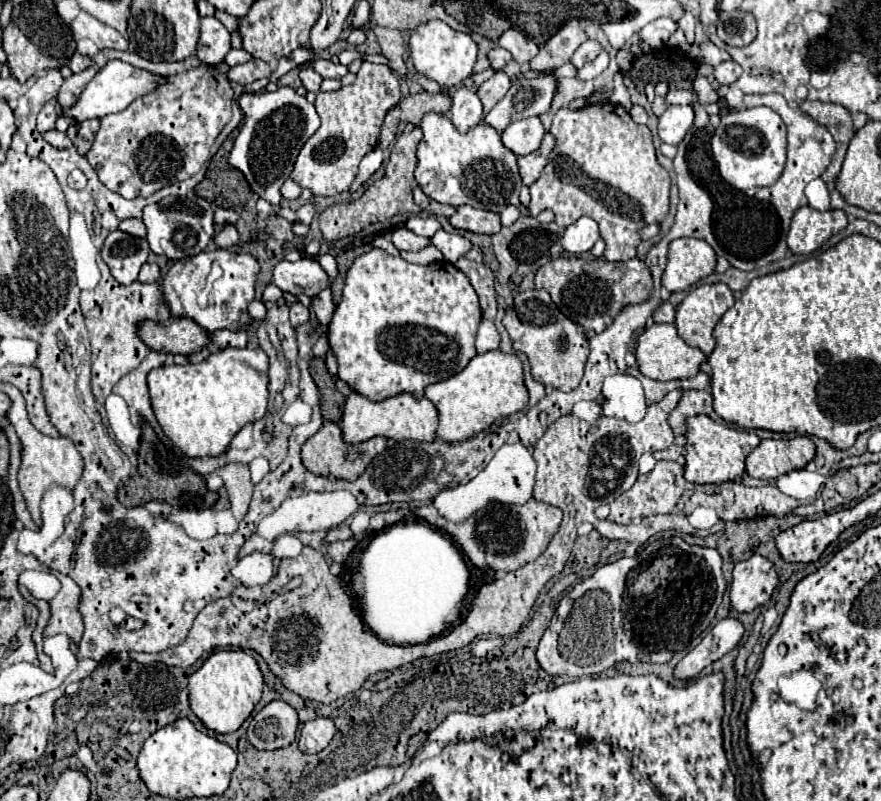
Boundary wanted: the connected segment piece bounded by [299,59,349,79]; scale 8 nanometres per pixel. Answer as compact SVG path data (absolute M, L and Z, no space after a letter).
M311 59L307 63L303 63L299 68L311 67L315 69L323 79L341 79L343 75L349 73L349 67L347 65L341 65L341 63L331 63L331 61L325 61L325 59Z

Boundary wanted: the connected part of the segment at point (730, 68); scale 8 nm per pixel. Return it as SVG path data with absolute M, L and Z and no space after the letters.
M725 61L715 67L715 79L721 85L733 85L741 75L741 67L735 61Z

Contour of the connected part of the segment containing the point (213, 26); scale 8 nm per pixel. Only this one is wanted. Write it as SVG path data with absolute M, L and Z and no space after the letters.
M203 17L197 57L209 65L215 65L221 63L229 51L231 51L231 33L215 17Z

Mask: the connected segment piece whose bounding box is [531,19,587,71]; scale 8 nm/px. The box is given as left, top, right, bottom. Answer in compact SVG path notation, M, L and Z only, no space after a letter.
M577 19L567 21L561 27L561 31L557 35L553 35L545 43L545 47L539 51L539 55L531 59L531 69L535 69L535 71L547 71L547 69L561 67L563 63L567 63L571 59L571 55L575 53L575 49L583 41L587 41L587 35L579 27L579 21Z

